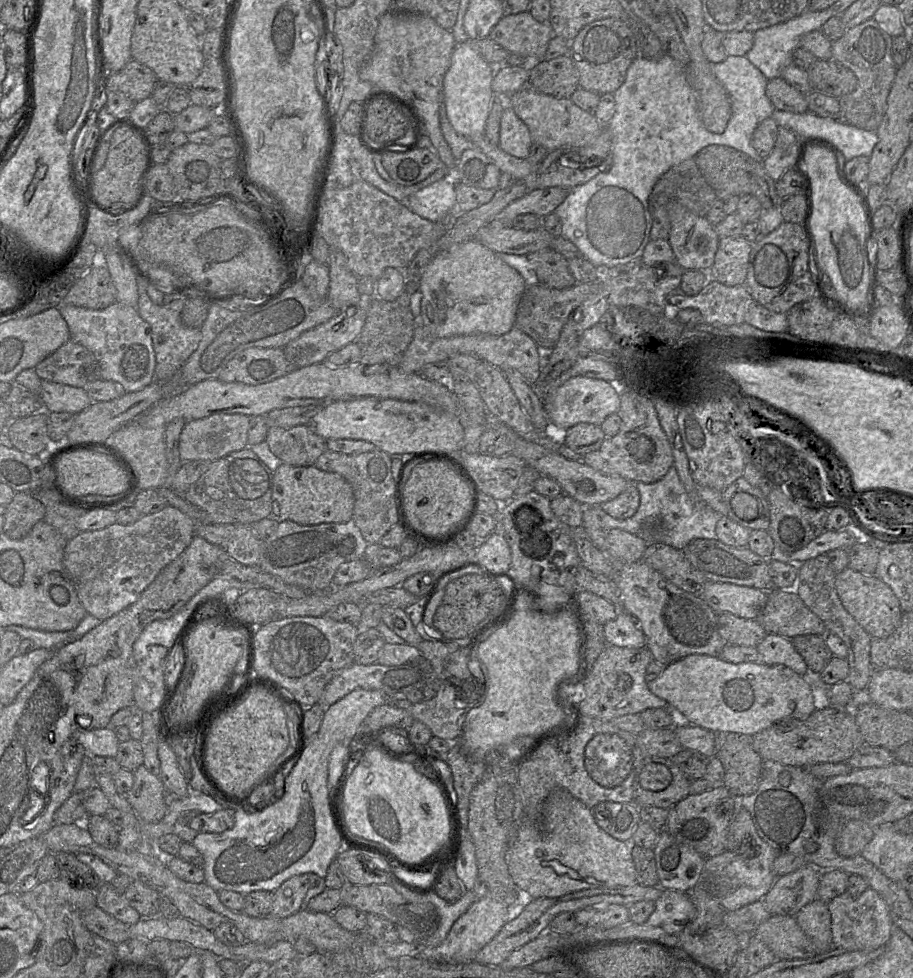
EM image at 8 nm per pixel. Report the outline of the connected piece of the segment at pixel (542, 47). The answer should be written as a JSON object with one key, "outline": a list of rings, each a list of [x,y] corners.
{"outline":[[[523,11],[504,15],[488,37],[510,54],[539,61],[544,58],[553,36],[549,23],[542,23],[536,20],[529,11]]]}

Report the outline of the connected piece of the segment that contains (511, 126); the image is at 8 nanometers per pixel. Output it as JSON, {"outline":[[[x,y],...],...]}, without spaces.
{"outline":[[[506,104],[500,123],[499,147],[514,157],[527,159],[532,143],[528,126]]]}

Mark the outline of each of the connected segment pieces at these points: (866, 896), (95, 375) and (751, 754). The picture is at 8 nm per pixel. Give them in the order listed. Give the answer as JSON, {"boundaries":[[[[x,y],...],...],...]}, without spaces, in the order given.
{"boundaries":[[[[868,888],[859,896],[848,892],[828,903],[831,915],[833,947],[846,951],[872,951],[885,946],[895,928],[889,907],[885,900],[873,889]]],[[[68,341],[52,354],[40,361],[34,368],[41,380],[83,388],[87,383],[100,379],[100,367],[96,357],[84,346]]],[[[715,733],[716,756],[724,768],[723,786],[733,796],[753,794],[760,783],[763,759],[754,750],[752,737]]]]}

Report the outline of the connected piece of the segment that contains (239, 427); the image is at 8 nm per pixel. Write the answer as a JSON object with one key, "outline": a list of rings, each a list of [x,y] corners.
{"outline":[[[214,414],[203,419],[186,422],[178,442],[181,461],[213,462],[232,452],[246,448],[249,422],[248,416],[240,414]]]}

